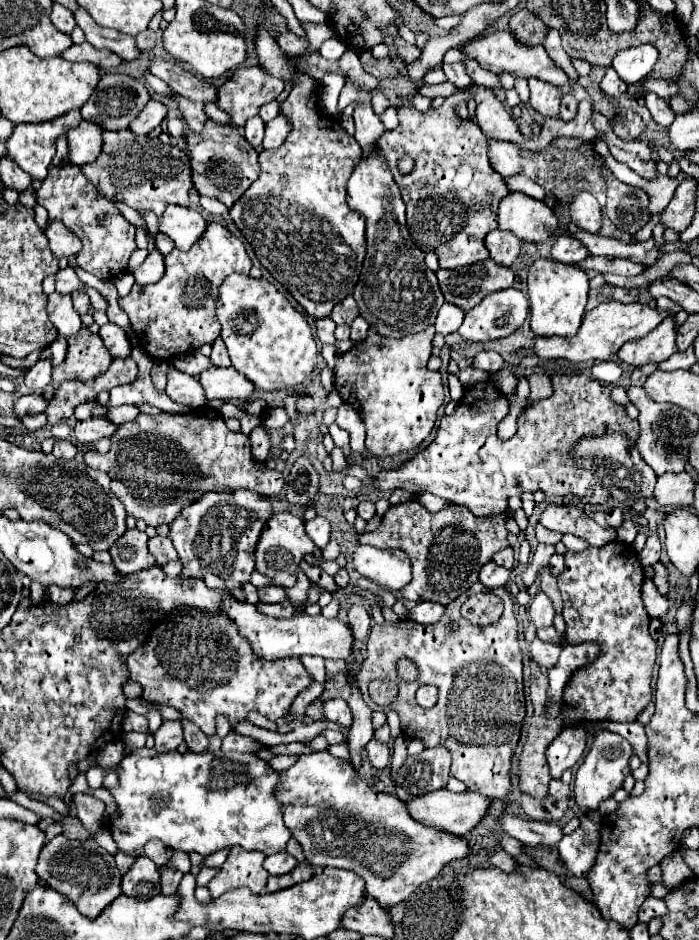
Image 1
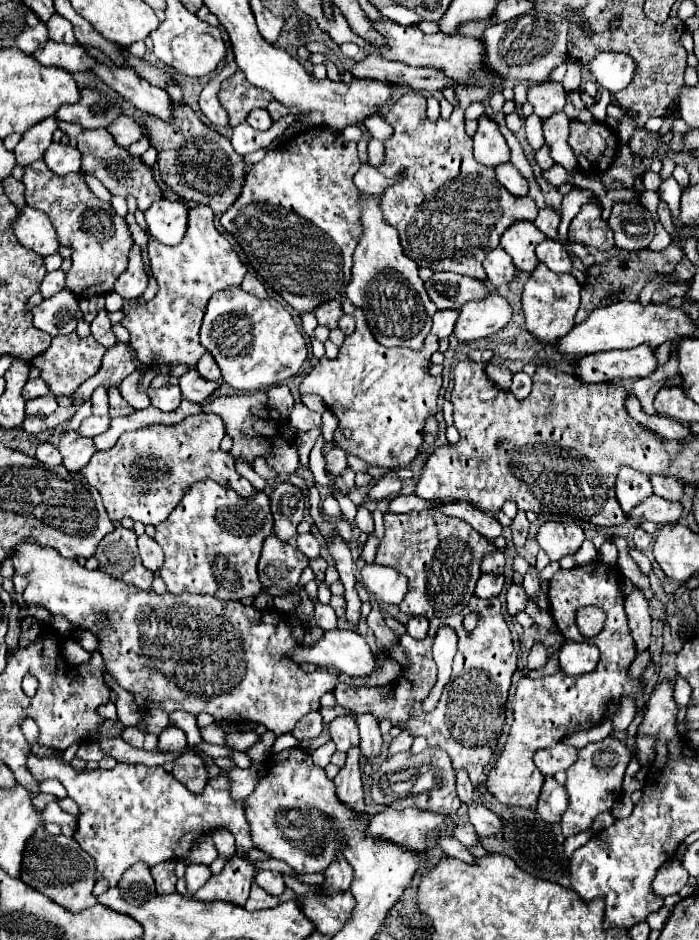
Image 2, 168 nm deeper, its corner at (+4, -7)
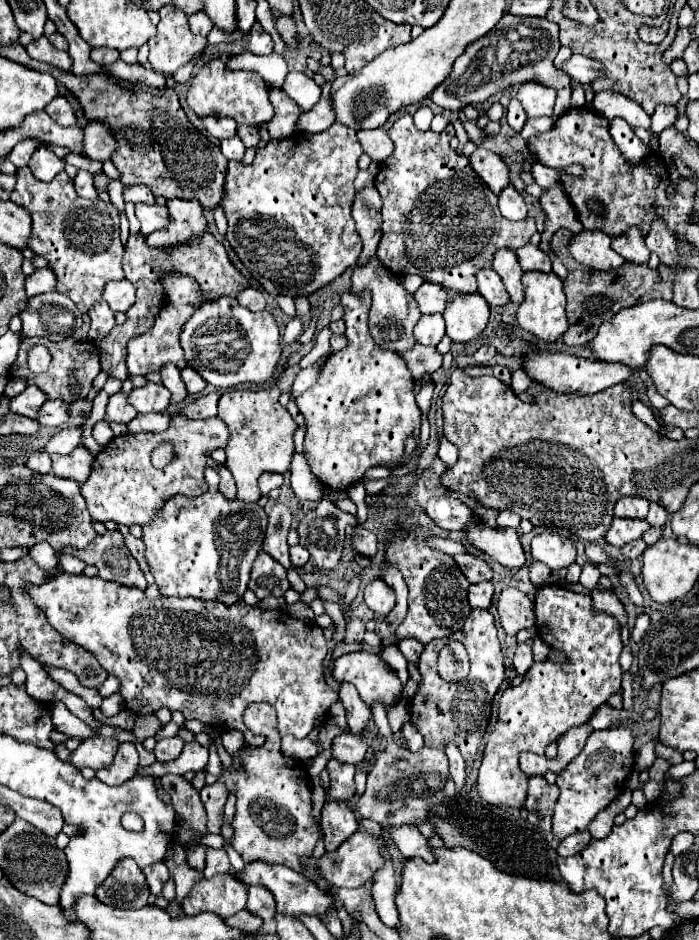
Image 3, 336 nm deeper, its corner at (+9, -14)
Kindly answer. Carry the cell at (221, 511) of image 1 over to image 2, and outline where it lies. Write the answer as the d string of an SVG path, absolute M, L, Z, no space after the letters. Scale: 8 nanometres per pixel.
M198 481L182 497L166 521L156 525L154 541L164 549L162 579L170 593L198 593L218 599L256 597L262 591L256 565L262 541L272 533L270 499L258 491L256 497L240 497L216 481Z

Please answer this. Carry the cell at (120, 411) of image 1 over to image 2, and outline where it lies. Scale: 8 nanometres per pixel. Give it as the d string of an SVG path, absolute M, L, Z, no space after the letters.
M92 415L92 417L88 417L88 419L82 421L78 433L80 433L82 437L96 437L96 435L108 431L108 427L110 427L110 417L108 417L108 415L104 415L104 417Z

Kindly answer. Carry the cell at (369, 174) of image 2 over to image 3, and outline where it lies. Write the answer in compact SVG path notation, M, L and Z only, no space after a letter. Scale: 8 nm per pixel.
M375 184L365 186L355 194L353 200L353 220L357 224L357 232L363 240L363 252L359 258L359 264L377 252L377 244L381 238L381 206L383 198Z

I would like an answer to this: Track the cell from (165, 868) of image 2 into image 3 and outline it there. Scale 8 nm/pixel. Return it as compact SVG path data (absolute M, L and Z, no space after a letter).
M159 862L159 864L147 866L147 868L143 870L143 874L145 874L145 878L147 878L147 884L149 884L151 894L153 894L155 898L159 898L161 892L163 892L163 884L165 884L167 878L169 878L167 866L165 866L163 862Z

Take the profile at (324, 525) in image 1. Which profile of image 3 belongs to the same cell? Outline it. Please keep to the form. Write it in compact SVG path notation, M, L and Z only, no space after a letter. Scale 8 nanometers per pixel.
M301 544L291 546L291 562L293 562L293 566L295 566L295 568L299 568L299 566L307 564L307 560L309 560L309 552L307 552L307 548L305 548L305 546L301 546Z

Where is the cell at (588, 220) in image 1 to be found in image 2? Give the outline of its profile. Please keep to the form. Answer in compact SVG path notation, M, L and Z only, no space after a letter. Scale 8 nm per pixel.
M594 203L584 205L572 219L568 239L572 243L580 243L600 251L608 251L614 247L614 233L608 227L608 221L602 217L602 209Z

